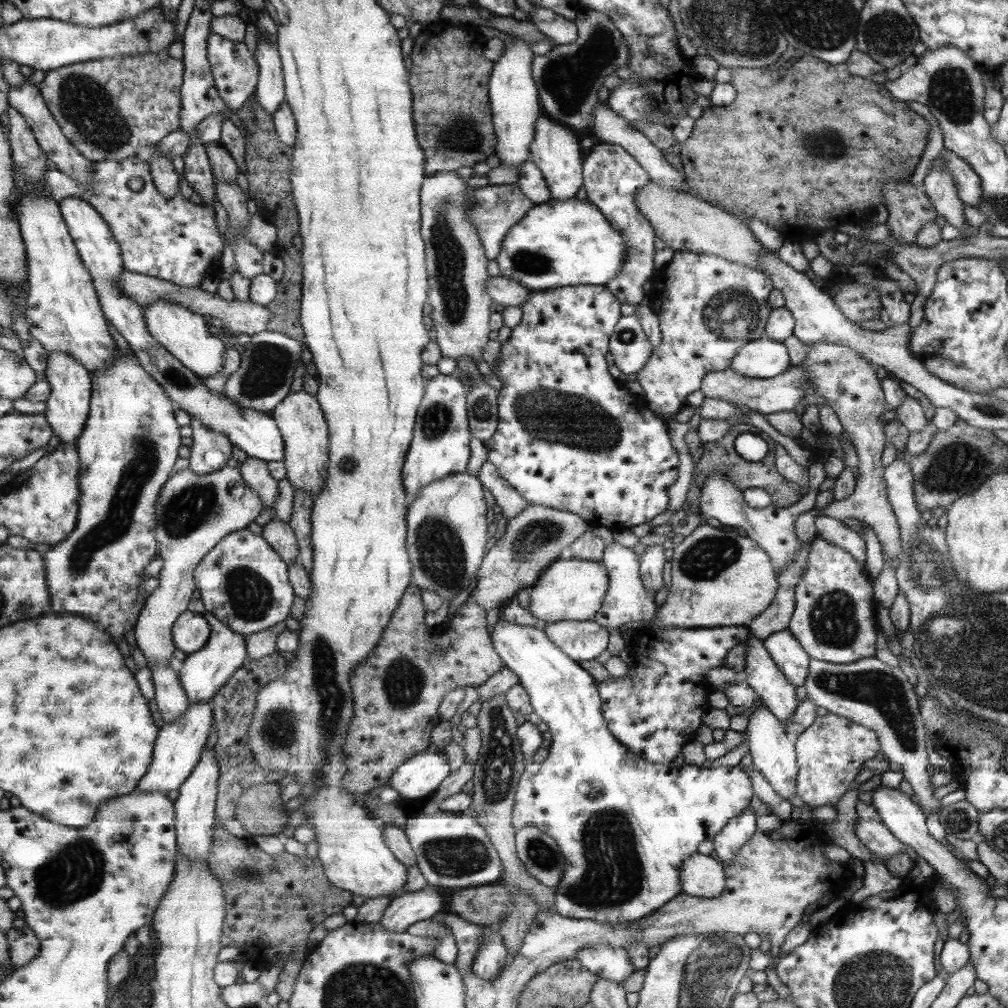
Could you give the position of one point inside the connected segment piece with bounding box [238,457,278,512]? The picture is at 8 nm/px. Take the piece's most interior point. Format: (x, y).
(255, 473)

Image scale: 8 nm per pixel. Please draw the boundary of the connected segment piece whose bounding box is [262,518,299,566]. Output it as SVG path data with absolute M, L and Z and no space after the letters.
M273 518L266 523L262 532L264 539L271 544L289 566L297 562L299 557L299 548L297 538L294 535L292 527L282 520Z

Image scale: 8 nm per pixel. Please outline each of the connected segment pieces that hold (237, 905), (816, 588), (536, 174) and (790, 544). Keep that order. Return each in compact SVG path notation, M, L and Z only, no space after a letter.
M220 825L214 833L207 863L226 891L227 917L223 934L241 949L244 944L258 944L256 950L266 948L266 962L288 954L275 986L281 999L288 1001L306 955L310 953L307 944L310 932L328 917L343 913L352 905L353 895L332 886L318 857L299 857L287 851L278 856L270 855L256 846L253 837L241 839Z
M816 536L808 555L807 572L803 574L803 580L795 586L795 612L789 626L794 638L802 645L810 658L850 665L851 662L862 658L875 656L878 624L876 624L877 612L874 610L877 610L879 605L877 602L877 606L874 606L875 588L872 588L872 585L873 581L867 575L867 571L859 565L852 554Z
M530 158L519 166L517 185L523 194L531 199L535 205L544 204L552 200L552 192L544 178L543 171Z
M814 461L808 469L809 489L803 498L786 508L775 507L773 504L763 509L755 509L748 506L743 497L743 491L736 488L722 473L712 473L702 488L699 508L700 514L709 518L716 518L723 528L731 528L746 534L754 540L771 557L775 570L781 572L785 566L789 566L795 558L795 554L802 549L802 541L796 536L796 519L802 512L815 506L817 489L826 479L824 464Z

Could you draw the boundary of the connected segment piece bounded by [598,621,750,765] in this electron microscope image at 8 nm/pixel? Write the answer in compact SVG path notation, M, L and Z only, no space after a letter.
M652 623L636 629L630 645L626 646L638 669L633 677L613 678L599 684L601 712L609 731L629 751L644 758L649 763L668 764L674 762L683 746L692 742L698 728L702 726L702 715L710 708L706 694L704 672L710 668L724 666L727 654L750 633L748 627L740 630L733 626L704 627L695 629L661 628Z

